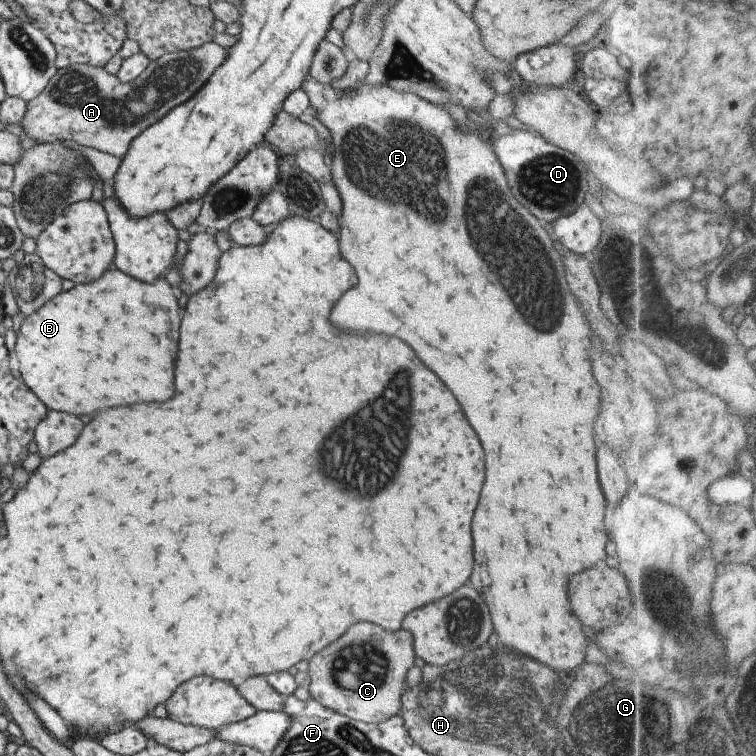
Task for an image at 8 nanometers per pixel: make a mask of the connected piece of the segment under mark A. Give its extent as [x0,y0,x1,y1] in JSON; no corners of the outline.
[21,41,229,159]

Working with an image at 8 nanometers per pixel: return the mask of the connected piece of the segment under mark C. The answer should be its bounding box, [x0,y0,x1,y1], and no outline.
[307,622,416,723]

